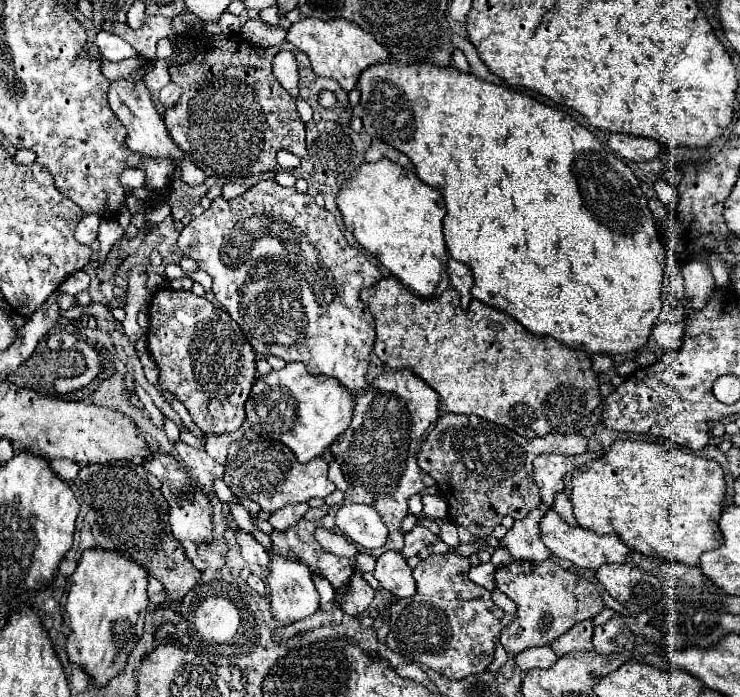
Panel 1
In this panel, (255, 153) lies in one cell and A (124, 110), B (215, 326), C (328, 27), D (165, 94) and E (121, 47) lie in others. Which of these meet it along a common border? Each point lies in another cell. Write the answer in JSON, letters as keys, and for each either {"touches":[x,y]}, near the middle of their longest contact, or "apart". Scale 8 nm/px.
{"A":{"touches":[181,148]},"B":"apart","C":{"touches":[312,67]},"D":{"touches":[180,95]},"E":"apart"}

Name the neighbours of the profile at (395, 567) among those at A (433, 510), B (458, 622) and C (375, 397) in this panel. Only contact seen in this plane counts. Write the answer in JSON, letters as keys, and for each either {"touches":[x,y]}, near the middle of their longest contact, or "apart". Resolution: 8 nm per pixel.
{"A":"apart","B":{"touches":[415,588]},"C":{"touches":[390,550]}}

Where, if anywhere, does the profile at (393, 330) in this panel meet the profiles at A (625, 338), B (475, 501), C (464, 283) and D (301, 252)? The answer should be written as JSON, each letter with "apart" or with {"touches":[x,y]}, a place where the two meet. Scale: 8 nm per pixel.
{"A":{"touches":[528,330]},"B":{"touches":[506,427]},"C":{"touches":[460,304]},"D":{"touches":[370,310]}}

